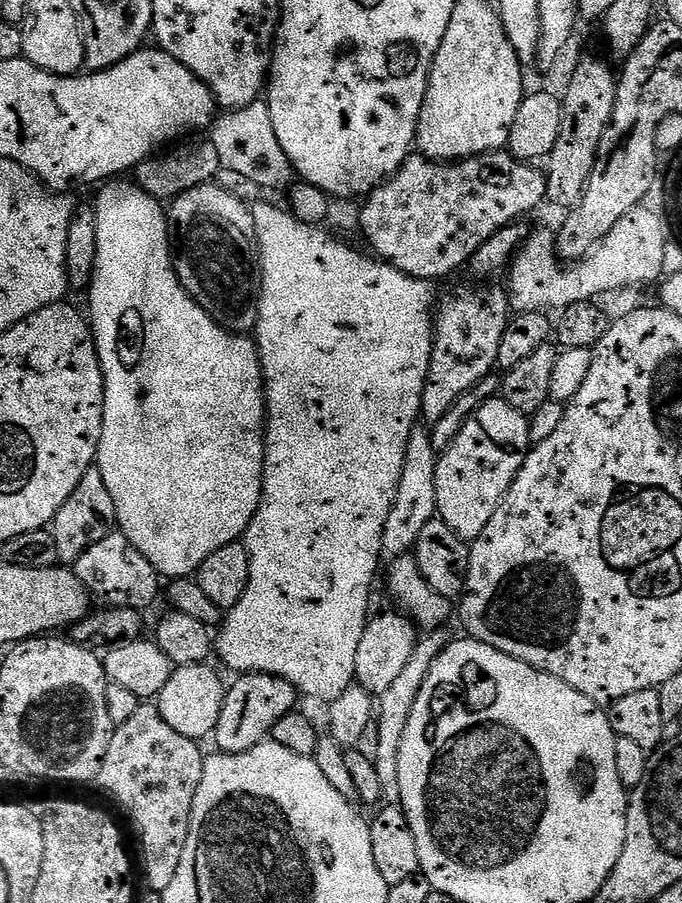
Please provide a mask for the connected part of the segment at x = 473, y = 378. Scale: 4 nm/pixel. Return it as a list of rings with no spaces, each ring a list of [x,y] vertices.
[[[523,223],[509,224],[495,232],[470,261],[470,269],[476,275],[473,284],[460,284],[439,297],[434,308],[434,335],[432,360],[424,383],[421,417],[436,424],[456,404],[459,396],[476,388],[497,367],[504,331],[510,319],[510,292],[500,285],[506,269],[511,265],[518,249],[526,239]]]

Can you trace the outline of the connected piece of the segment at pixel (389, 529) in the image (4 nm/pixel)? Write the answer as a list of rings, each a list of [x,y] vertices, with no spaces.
[[[417,426],[412,429],[410,440],[406,446],[406,458],[402,466],[402,478],[398,482],[396,497],[390,510],[390,518],[386,518],[384,527],[384,552],[389,557],[403,556],[415,545],[418,534],[422,534],[422,526],[436,516],[436,495],[434,494],[434,474],[438,459],[437,449],[432,449],[432,440]]]

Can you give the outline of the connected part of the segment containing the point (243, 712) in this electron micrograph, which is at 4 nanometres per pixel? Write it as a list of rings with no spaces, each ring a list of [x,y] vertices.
[[[265,672],[241,675],[224,693],[222,714],[214,733],[214,741],[221,753],[245,752],[254,745],[269,739],[272,727],[287,712],[297,707],[298,693],[288,681],[278,676],[267,676]]]

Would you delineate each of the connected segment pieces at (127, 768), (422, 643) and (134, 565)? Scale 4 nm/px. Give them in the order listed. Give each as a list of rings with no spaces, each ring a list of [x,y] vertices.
[[[144,702],[138,710],[134,710],[130,722],[122,722],[113,731],[106,758],[102,758],[98,784],[120,803],[120,808],[128,815],[133,830],[140,835],[140,848],[144,851],[144,872],[152,880],[171,880],[180,865],[187,831],[190,830],[194,794],[198,794],[206,759],[205,753],[200,753],[200,747],[197,741],[178,734],[178,730],[174,730],[174,726],[170,726],[170,722],[162,718],[155,703]]]
[[[432,630],[427,633],[428,637],[421,639],[417,643],[416,649],[410,654],[410,662],[406,662],[406,667],[402,674],[398,674],[398,679],[390,685],[390,690],[379,693],[378,696],[378,721],[375,727],[377,738],[377,748],[374,759],[378,772],[378,779],[381,782],[381,794],[383,803],[388,806],[399,805],[400,791],[398,790],[398,754],[402,746],[402,734],[406,730],[406,722],[410,718],[410,710],[414,710],[414,698],[418,698],[418,690],[422,690],[422,682],[430,674],[430,668],[435,660],[440,657],[440,651],[448,644],[452,643],[453,633],[440,632],[444,630]]]
[[[114,530],[102,542],[94,542],[76,560],[74,571],[83,588],[88,589],[93,597],[101,596],[105,605],[113,609],[127,608],[129,610],[141,610],[148,608],[156,600],[160,592],[162,577],[150,562],[128,539],[124,533]]]

